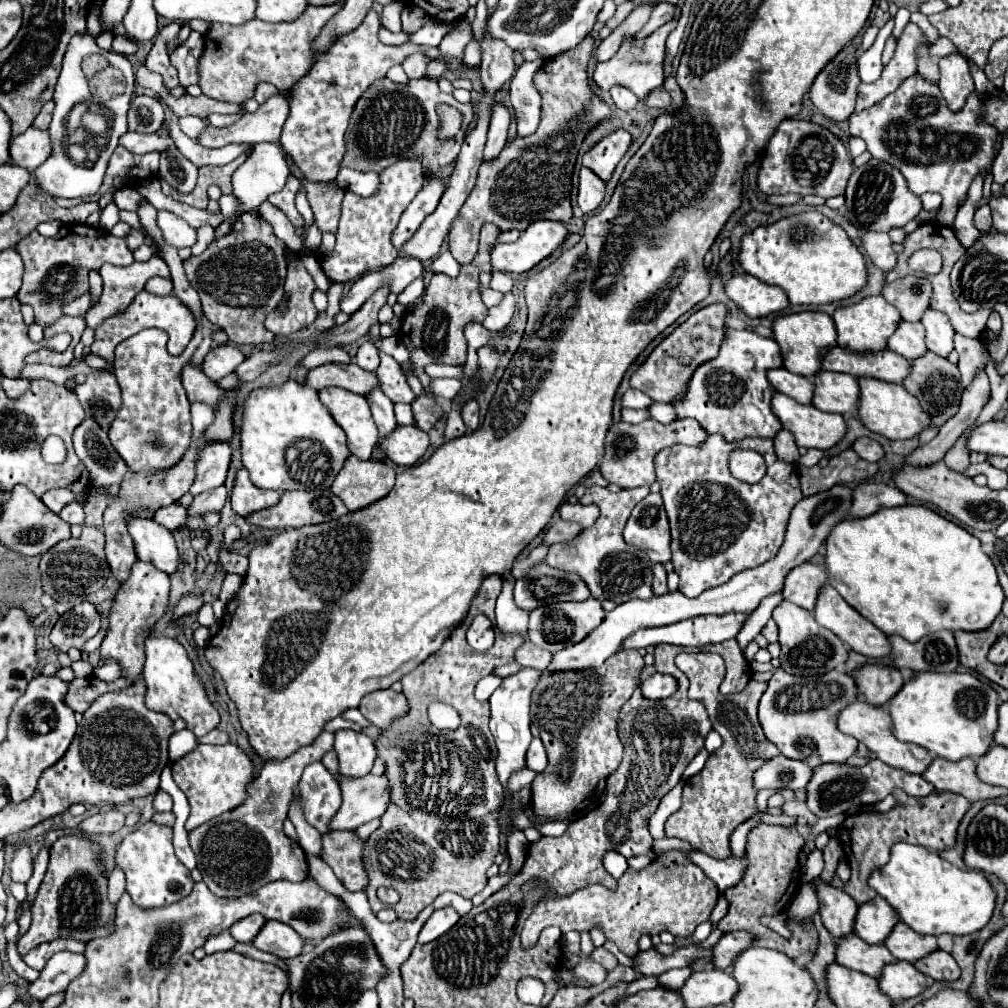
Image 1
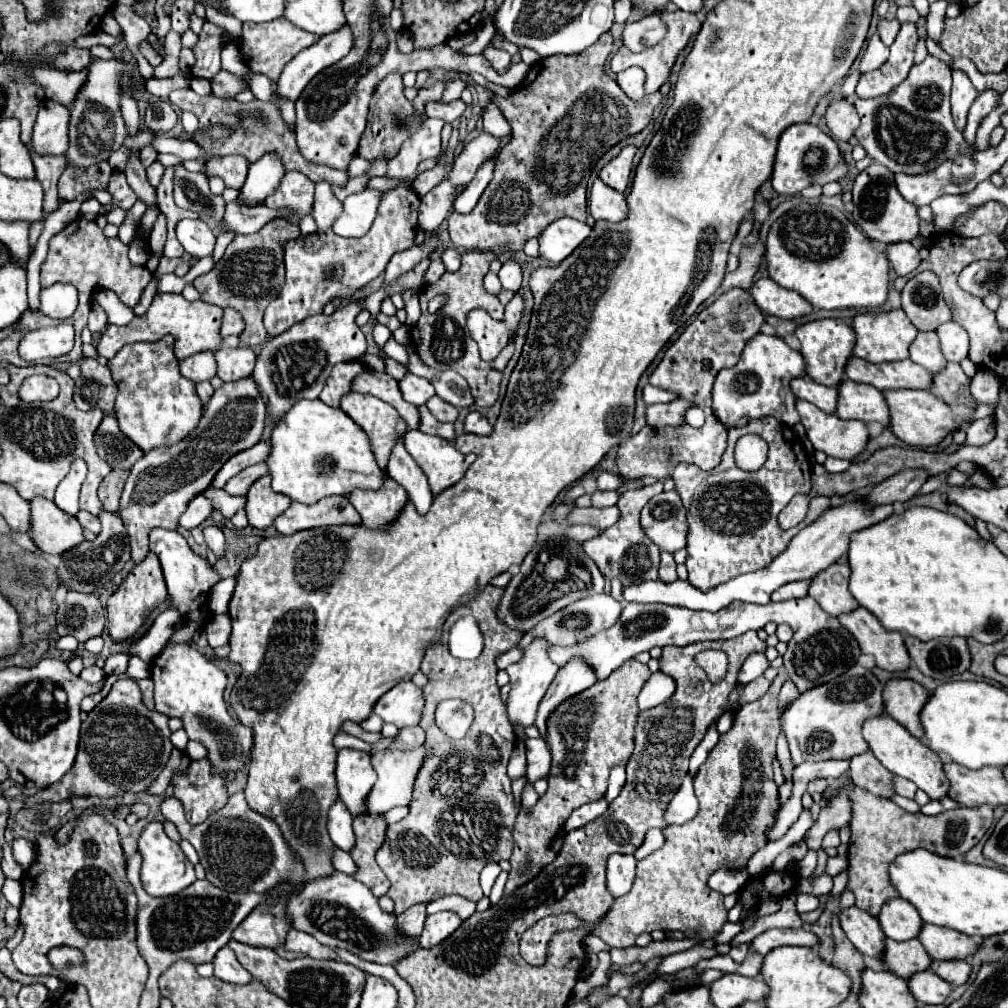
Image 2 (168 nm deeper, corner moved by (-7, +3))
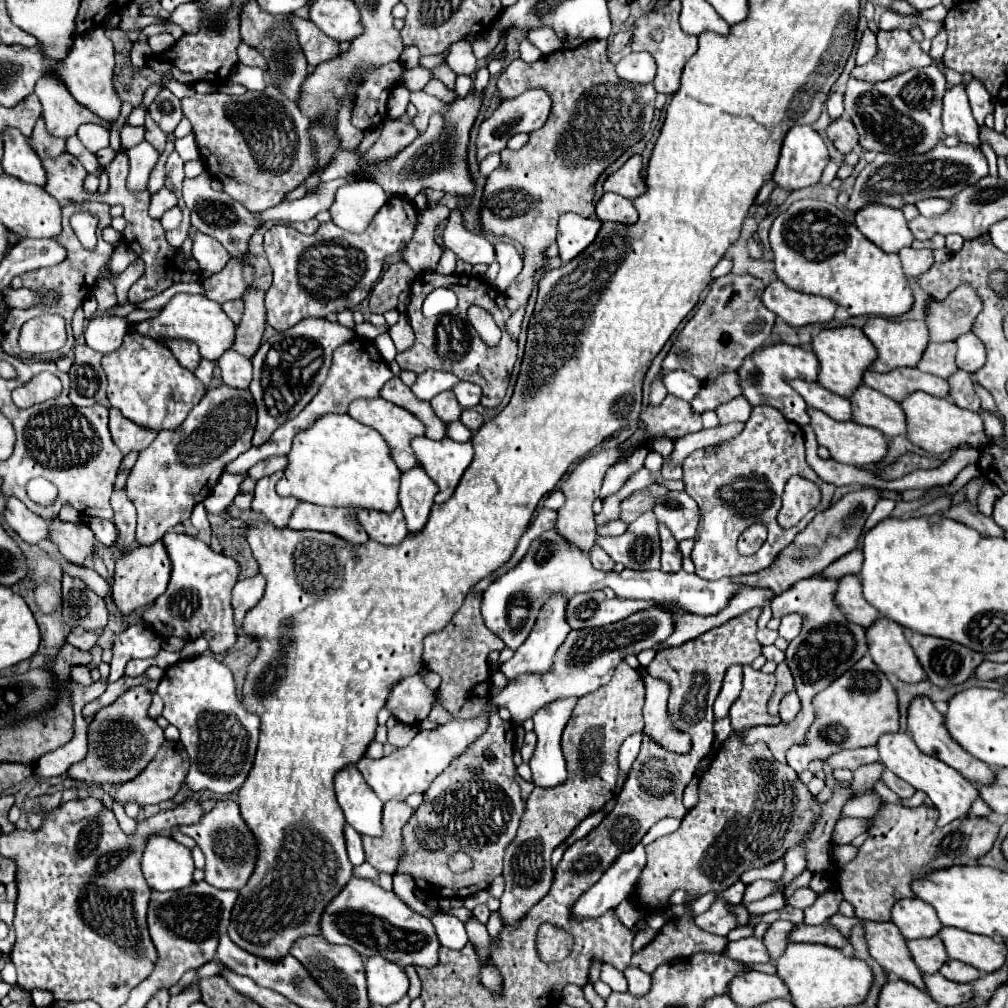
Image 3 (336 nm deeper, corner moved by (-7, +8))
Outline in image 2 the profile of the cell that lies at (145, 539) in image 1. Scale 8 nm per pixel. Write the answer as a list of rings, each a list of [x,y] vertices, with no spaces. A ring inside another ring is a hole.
[[[152,529],[150,531],[150,551],[160,559],[164,579],[168,585],[168,595],[172,597],[172,605],[180,609],[180,613],[184,615],[186,621],[196,621],[196,623],[204,625],[204,621],[208,621],[208,617],[206,617],[208,593],[210,593],[212,585],[220,581],[218,573],[202,557],[194,555],[192,549],[188,547],[186,539],[174,529]]]

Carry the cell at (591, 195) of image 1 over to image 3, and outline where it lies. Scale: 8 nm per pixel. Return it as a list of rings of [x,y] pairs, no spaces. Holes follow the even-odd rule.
[[[606,192],[602,200],[596,204],[596,216],[600,218],[600,222],[618,222],[618,224],[634,224],[638,220],[632,202],[612,192]]]

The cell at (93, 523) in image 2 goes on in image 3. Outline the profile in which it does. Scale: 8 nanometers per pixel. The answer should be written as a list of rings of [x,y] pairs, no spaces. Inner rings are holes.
[[[88,518],[88,526],[96,534],[98,542],[104,546],[114,546],[118,540],[118,528],[112,520],[100,520],[100,518]]]

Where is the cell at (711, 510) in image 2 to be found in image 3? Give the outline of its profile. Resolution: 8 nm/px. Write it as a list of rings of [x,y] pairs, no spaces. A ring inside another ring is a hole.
[[[754,406],[744,430],[718,444],[712,454],[706,456],[706,450],[694,450],[682,464],[684,468],[684,484],[686,492],[700,506],[700,524],[696,546],[692,550],[692,560],[696,564],[696,574],[704,580],[718,580],[724,576],[740,576],[750,572],[760,572],[772,564],[776,554],[784,550],[798,532],[806,528],[806,524],[822,510],[826,510],[834,496],[834,484],[824,482],[804,458],[804,432],[798,424],[788,422],[782,412],[774,406]],[[792,474],[804,476],[816,482],[822,490],[822,502],[816,510],[808,512],[798,528],[780,528],[776,522],[776,514],[782,502],[784,484]],[[756,522],[768,524],[768,538],[762,548],[752,556],[738,554],[736,542],[738,536]]]

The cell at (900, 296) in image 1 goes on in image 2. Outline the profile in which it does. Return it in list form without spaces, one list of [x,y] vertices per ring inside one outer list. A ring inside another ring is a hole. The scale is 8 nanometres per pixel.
[[[930,271],[910,277],[900,295],[904,313],[920,331],[934,331],[940,323],[952,319],[952,313],[942,299],[940,281]]]

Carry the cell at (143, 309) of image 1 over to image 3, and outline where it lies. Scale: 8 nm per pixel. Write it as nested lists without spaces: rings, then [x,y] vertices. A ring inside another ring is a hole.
[[[176,294],[154,320],[140,322],[136,326],[136,332],[154,338],[154,340],[164,340],[164,338],[186,338],[192,340],[200,348],[200,356],[208,360],[218,360],[228,348],[234,344],[234,332],[236,326],[234,322],[224,314],[222,306],[218,302],[212,302],[206,296],[194,296],[194,294]]]

